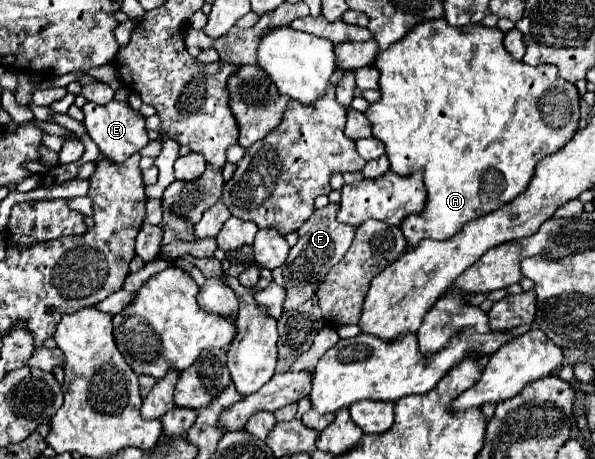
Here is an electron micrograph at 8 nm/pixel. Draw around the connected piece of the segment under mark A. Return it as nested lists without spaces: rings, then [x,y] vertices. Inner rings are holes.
[[[443,18],[423,20],[423,22],[415,24],[405,34],[405,38],[391,44],[385,52],[381,52],[375,58],[375,68],[381,74],[381,78],[379,78],[381,100],[371,104],[365,112],[365,116],[367,116],[367,120],[371,122],[371,128],[373,128],[373,138],[377,138],[385,144],[385,154],[391,162],[393,172],[397,172],[399,176],[421,172],[423,180],[425,180],[425,188],[429,192],[425,210],[421,214],[407,216],[401,224],[401,230],[405,232],[405,238],[407,238],[409,246],[417,246],[417,242],[423,240],[423,238],[447,240],[457,230],[461,230],[463,224],[471,222],[473,218],[479,218],[481,214],[493,212],[499,206],[503,206],[505,202],[511,202],[517,194],[525,192],[539,158],[543,158],[547,154],[553,154],[559,148],[563,148],[567,144],[567,140],[571,140],[573,134],[577,132],[577,124],[579,124],[579,92],[577,92],[577,86],[563,80],[557,74],[557,68],[553,68],[553,66],[527,66],[525,62],[513,60],[513,56],[503,46],[503,36],[505,34],[499,28],[487,28],[483,24],[469,24],[469,26],[463,26],[463,28],[453,28],[453,26],[445,24]]]

